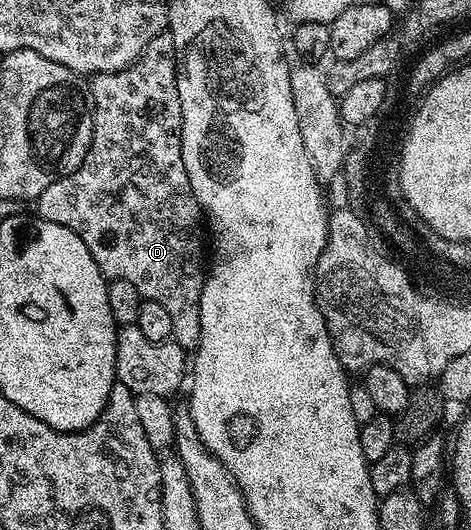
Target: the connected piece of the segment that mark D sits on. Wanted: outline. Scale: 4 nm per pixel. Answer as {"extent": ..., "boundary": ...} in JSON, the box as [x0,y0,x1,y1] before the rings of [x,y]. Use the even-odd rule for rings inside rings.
{"extent":[36,32,208,352],"boundary":[[[168,32],[156,36],[152,40],[152,44],[144,50],[139,58],[120,72],[93,75],[90,91],[94,97],[94,139],[90,145],[90,152],[80,164],[80,168],[76,168],[76,172],[56,180],[56,184],[48,184],[48,188],[44,188],[44,192],[36,200],[37,217],[48,220],[52,224],[64,224],[64,228],[76,232],[76,236],[80,236],[80,240],[84,240],[84,244],[88,244],[88,252],[92,252],[100,272],[107,280],[115,278],[128,280],[128,284],[134,285],[141,292],[145,301],[162,305],[168,312],[168,316],[172,316],[173,341],[177,342],[187,352],[197,351],[198,342],[201,340],[200,296],[208,273],[208,250],[206,254],[205,248],[202,247],[202,230],[204,234],[202,207],[198,205],[194,190],[188,180],[188,172],[184,168],[182,109],[180,108],[180,92],[178,91],[178,53],[176,52],[174,37]]]}

